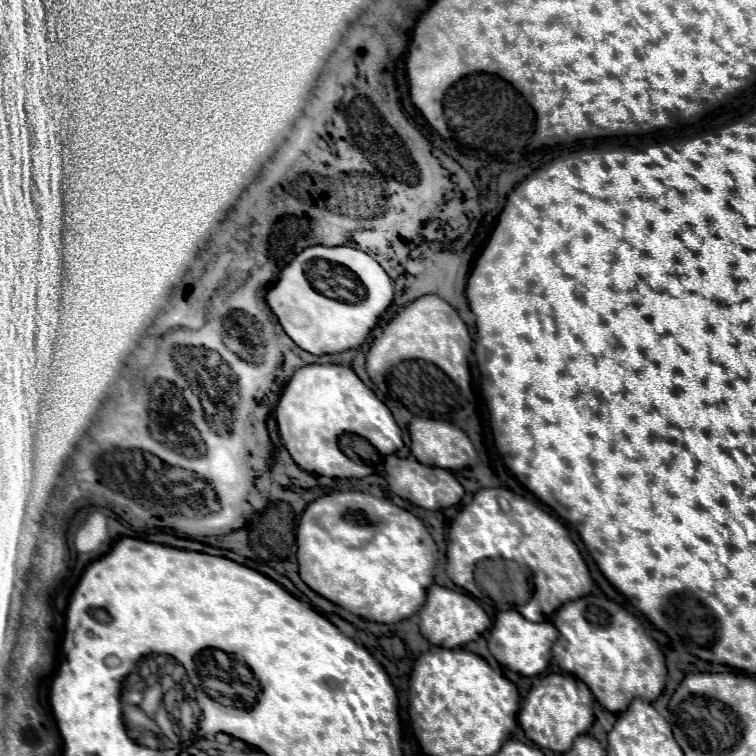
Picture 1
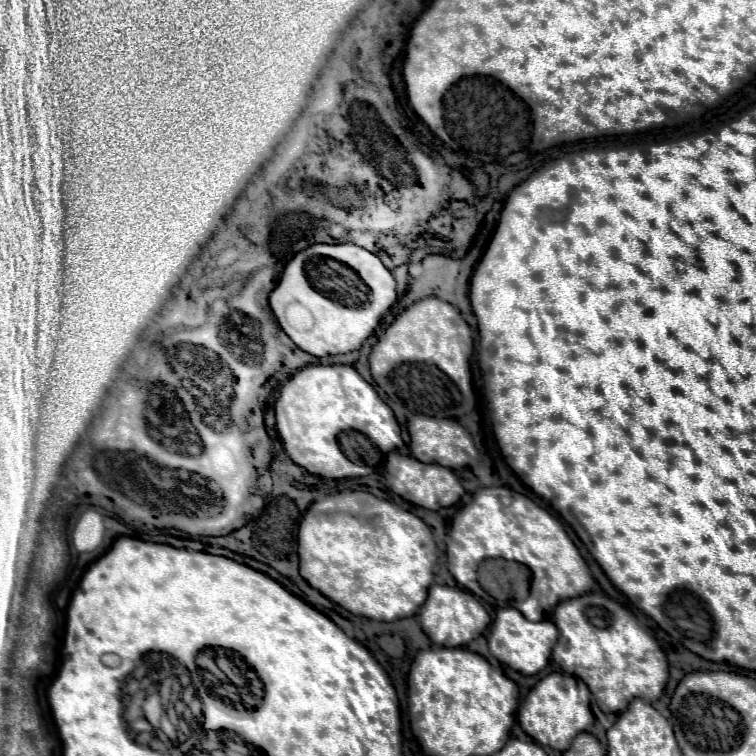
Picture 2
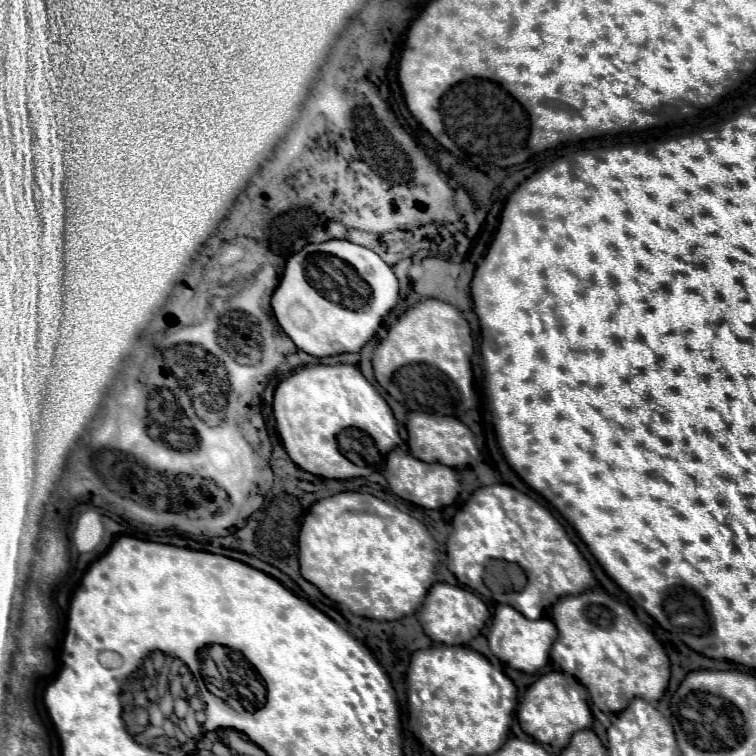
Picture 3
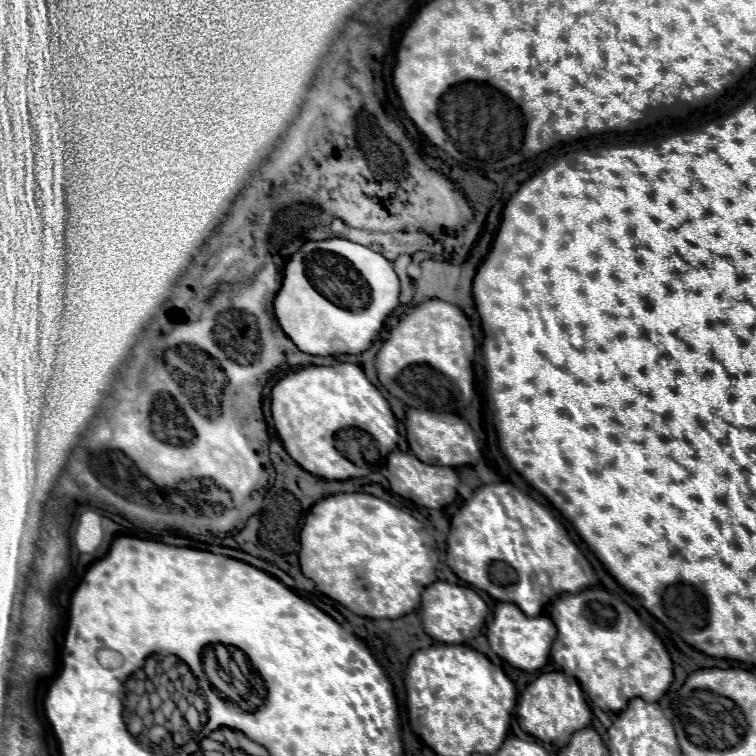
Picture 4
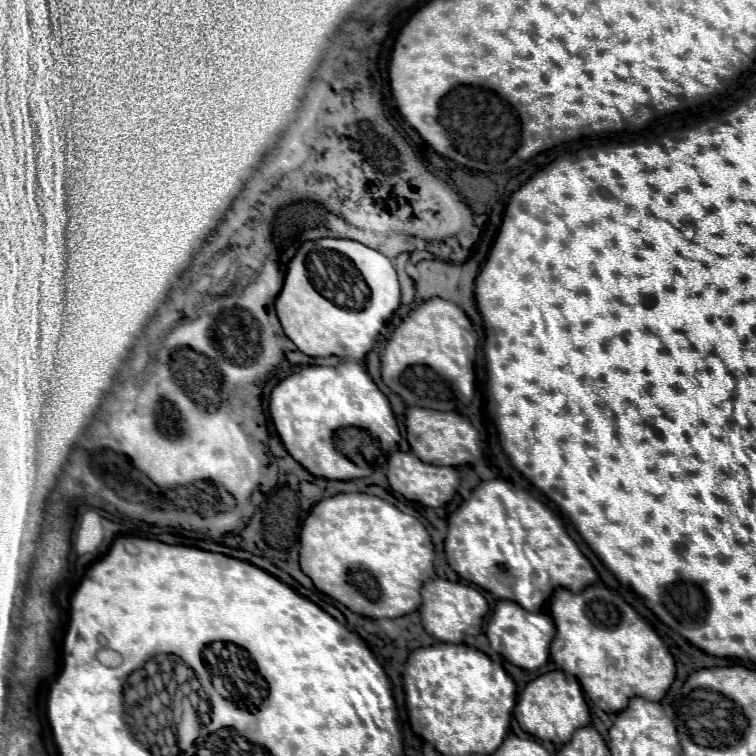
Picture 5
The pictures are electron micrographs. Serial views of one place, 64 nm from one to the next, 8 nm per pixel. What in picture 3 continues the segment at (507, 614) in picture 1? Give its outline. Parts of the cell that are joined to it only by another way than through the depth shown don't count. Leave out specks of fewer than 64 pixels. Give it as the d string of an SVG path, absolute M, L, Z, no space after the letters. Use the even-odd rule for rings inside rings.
M508 604L496 606L492 626L488 628L488 645L492 654L496 658L500 658L504 664L508 664L516 670L534 674L548 662L548 654L550 654L554 640L556 640L556 626L552 624L552 620L548 620L548 618L528 620L516 608L508 606Z

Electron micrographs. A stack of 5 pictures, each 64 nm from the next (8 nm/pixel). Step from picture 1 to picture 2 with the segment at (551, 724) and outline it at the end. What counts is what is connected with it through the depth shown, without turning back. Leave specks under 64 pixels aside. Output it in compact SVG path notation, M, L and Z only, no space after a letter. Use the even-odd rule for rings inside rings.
M552 672L544 676L522 701L517 713L522 730L538 744L550 746L554 750L566 750L572 738L578 732L588 730L588 726L594 722L590 710L590 692L578 678L570 674Z

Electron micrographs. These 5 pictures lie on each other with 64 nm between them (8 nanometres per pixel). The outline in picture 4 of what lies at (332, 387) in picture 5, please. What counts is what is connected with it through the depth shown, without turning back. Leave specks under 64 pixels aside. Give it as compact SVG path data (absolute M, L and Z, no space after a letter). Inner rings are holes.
M348 362L336 366L306 366L284 376L272 388L272 418L286 452L304 470L326 480L348 480L370 474L368 468L354 466L337 451L336 430L354 426L372 434L382 456L396 450L400 440L390 404L366 378L364 370Z

